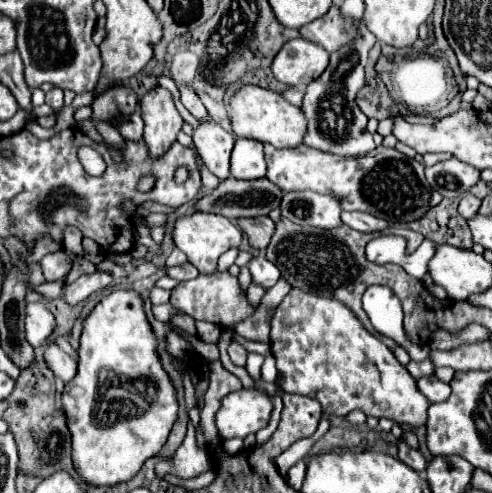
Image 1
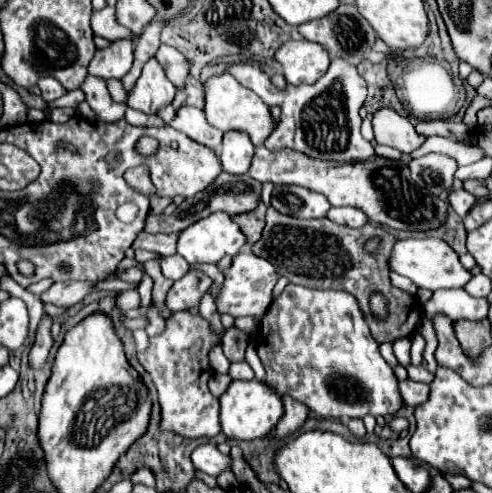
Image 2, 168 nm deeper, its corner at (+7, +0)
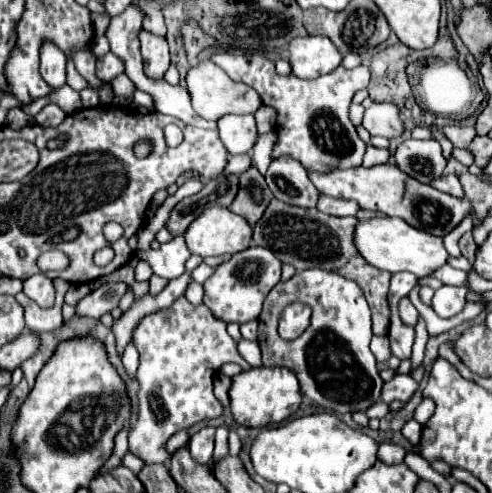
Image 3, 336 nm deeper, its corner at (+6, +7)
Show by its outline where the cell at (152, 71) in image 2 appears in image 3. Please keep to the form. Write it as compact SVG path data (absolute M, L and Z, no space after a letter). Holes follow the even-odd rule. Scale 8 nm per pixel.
M148 31L140 33L140 49L144 59L144 69L148 77L164 77L170 67L168 43L162 37L156 37Z

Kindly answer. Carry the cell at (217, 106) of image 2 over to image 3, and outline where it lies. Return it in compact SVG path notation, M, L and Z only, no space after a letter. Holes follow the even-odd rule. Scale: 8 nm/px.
M200 61L198 65L194 65L188 71L186 83L188 83L194 111L204 119L218 121L220 117L230 115L230 113L254 115L262 107L262 99L258 97L258 93L254 89L250 89L248 85L242 85L242 83L230 81L230 77L226 77L226 73L222 73L222 69L218 69L218 65L214 65L212 61Z

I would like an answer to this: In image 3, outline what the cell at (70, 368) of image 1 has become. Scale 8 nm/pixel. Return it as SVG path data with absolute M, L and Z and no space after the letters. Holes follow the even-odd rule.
M62 279L53 280L56 290L55 303L50 309L42 309L40 305L34 305L24 293L18 293L16 299L26 311L26 325L30 331L40 333L40 331L54 331L62 325L62 307L64 304L64 295L70 288L70 283Z

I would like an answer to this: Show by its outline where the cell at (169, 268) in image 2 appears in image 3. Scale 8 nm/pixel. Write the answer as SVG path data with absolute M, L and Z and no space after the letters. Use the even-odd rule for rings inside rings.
M182 235L160 245L160 249L156 249L156 251L150 249L142 255L142 259L150 263L152 271L164 279L180 277L184 273L184 263L188 257L190 257L190 251L186 249Z

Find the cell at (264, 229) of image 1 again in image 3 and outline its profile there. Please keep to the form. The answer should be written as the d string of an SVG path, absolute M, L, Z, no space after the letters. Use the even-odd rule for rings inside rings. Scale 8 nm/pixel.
M250 167L240 175L240 191L230 205L230 209L244 217L250 225L256 225L266 211L268 203L272 201L272 193L264 181L264 177L258 173L256 167Z

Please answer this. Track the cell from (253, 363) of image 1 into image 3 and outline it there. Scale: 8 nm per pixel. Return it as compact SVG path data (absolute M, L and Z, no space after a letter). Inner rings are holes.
M180 297L168 309L156 311L140 321L134 331L134 345L140 353L138 367L138 421L128 435L130 451L146 464L165 464L168 451L164 443L182 429L190 429L200 421L218 419L224 405L212 393L214 367L224 363L238 363L244 371L250 365L236 349L236 341L226 331L226 323L216 319L206 305L194 307L186 297Z

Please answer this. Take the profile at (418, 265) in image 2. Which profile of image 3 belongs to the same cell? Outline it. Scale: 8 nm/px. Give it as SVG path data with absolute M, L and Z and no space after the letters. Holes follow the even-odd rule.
M378 217L378 219L368 219L360 221L354 233L354 243L360 251L360 255L374 267L388 271L388 273L398 273L398 271L410 271L416 277L428 277L436 269L444 267L448 263L448 251L442 243L442 237L434 237L430 233L422 233L420 229L414 229L412 225L404 223L398 217Z

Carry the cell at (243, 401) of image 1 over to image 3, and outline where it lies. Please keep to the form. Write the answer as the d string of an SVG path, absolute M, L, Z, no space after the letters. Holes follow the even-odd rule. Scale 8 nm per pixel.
M256 367L242 371L240 375L232 377L228 395L234 421L242 427L266 427L268 423L280 423L296 413L302 401L296 375L284 367Z

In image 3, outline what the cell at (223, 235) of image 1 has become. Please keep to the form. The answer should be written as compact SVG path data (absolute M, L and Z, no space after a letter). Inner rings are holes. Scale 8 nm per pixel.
M210 207L194 219L184 233L190 253L208 255L234 255L252 243L252 227L228 207Z

